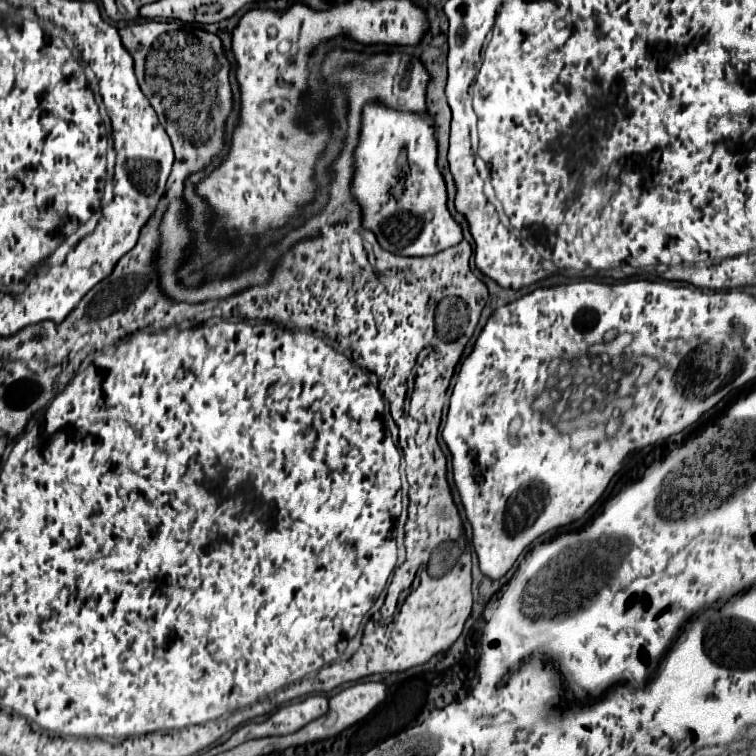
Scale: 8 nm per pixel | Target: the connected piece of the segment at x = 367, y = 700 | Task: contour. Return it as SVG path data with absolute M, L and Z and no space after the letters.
M359 682L341 690L329 698L329 712L325 716L299 730L303 732L301 738L315 742L343 732L345 728L365 718L375 706L379 706L385 700L385 690L385 684L381 682Z

